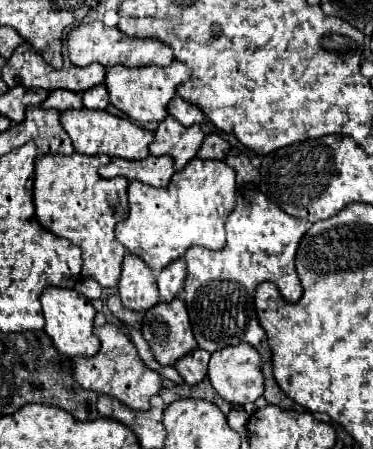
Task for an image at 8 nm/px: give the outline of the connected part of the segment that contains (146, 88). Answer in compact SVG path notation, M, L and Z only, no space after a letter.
M173 60L167 68L159 68L155 64L143 68L127 68L127 66L111 66L107 70L105 88L109 92L109 102L125 112L135 122L161 122L167 118L167 104L175 96L179 84L183 84L191 76L191 68L183 62Z

